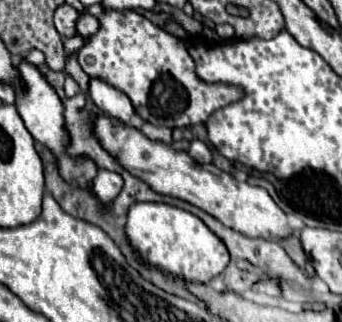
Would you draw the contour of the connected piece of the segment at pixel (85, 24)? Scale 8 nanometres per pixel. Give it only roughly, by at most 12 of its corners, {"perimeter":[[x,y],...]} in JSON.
{"perimeter":[[81,18],[77,32],[81,36],[97,32],[97,18]]}

